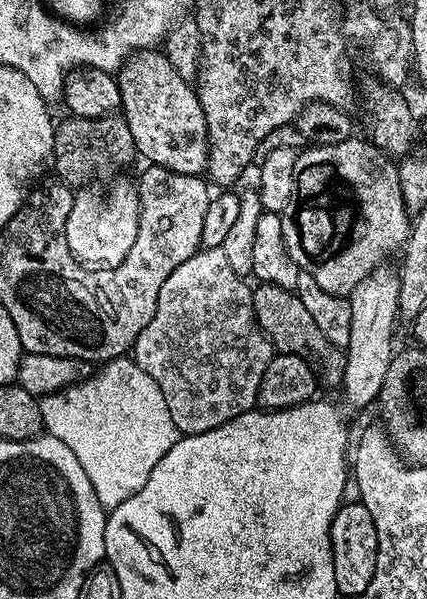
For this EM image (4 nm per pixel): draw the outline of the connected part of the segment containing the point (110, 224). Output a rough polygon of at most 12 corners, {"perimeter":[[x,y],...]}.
{"perimeter":[[118,177],[82,189],[66,222],[68,249],[94,269],[133,251],[138,188]]}

